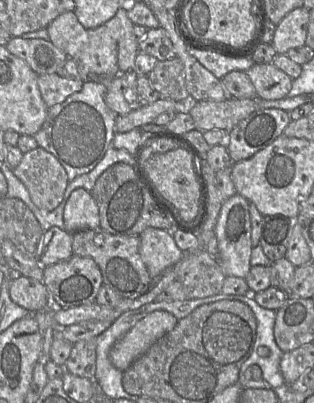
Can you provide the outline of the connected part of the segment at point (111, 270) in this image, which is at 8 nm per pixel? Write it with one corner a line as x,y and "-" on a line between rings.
88,229
72,233
72,253
89,257
98,265
103,284
110,287
123,299
134,299
145,293
152,282
139,254
139,236
117,236
102,229

